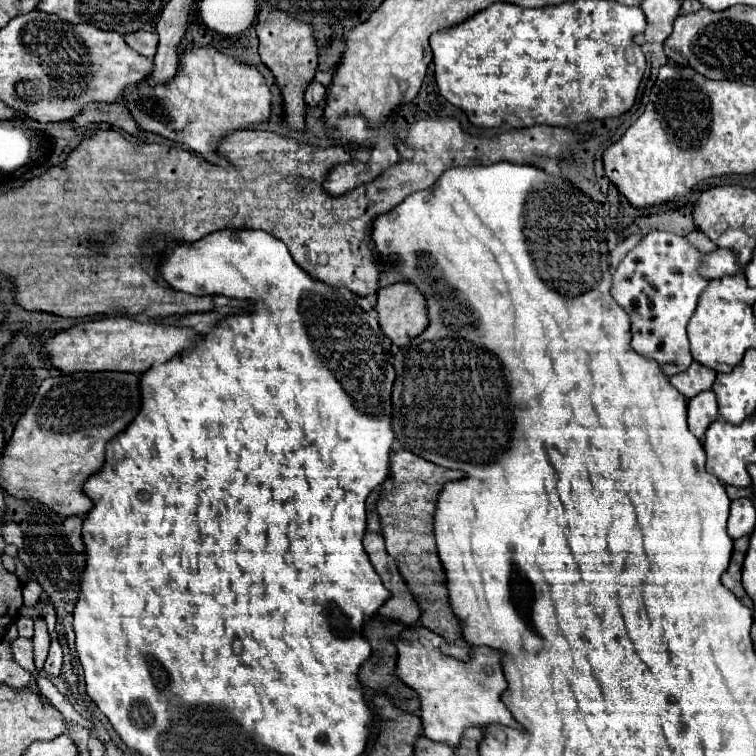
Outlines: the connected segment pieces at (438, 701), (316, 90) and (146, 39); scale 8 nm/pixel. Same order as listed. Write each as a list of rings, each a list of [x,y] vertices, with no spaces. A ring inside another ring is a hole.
[[[418,626],[404,632],[404,640],[396,642],[398,648],[398,668],[396,674],[404,684],[414,688],[422,700],[422,724],[424,736],[434,742],[460,744],[466,728],[478,726],[486,728],[490,724],[506,724],[510,728],[522,730],[522,726],[512,718],[512,714],[502,704],[500,696],[506,690],[506,680],[502,672],[504,654],[492,648],[472,648],[472,660],[460,662],[452,656],[440,652],[446,640],[432,634],[428,628]]]
[[[312,80],[312,82],[308,84],[308,88],[306,88],[304,100],[306,100],[308,106],[316,106],[316,104],[320,104],[320,100],[324,98],[324,94],[326,94],[326,88],[324,88],[320,82]]]
[[[140,30],[140,32],[134,32],[134,34],[128,34],[124,36],[126,44],[130,48],[134,48],[138,54],[144,54],[148,58],[154,58],[156,54],[156,48],[158,48],[158,34],[156,32],[150,32],[150,30]]]

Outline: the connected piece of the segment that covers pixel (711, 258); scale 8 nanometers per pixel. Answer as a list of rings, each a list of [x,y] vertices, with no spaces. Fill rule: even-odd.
[[[718,248],[712,254],[708,254],[708,260],[704,260],[704,268],[700,268],[708,278],[722,278],[722,276],[734,276],[742,274],[744,268],[740,266],[736,252],[728,248]]]

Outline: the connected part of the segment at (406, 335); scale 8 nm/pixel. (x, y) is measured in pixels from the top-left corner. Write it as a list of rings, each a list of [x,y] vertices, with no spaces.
[[[398,282],[380,288],[376,296],[380,328],[396,346],[406,346],[428,328],[426,298],[414,284]]]

